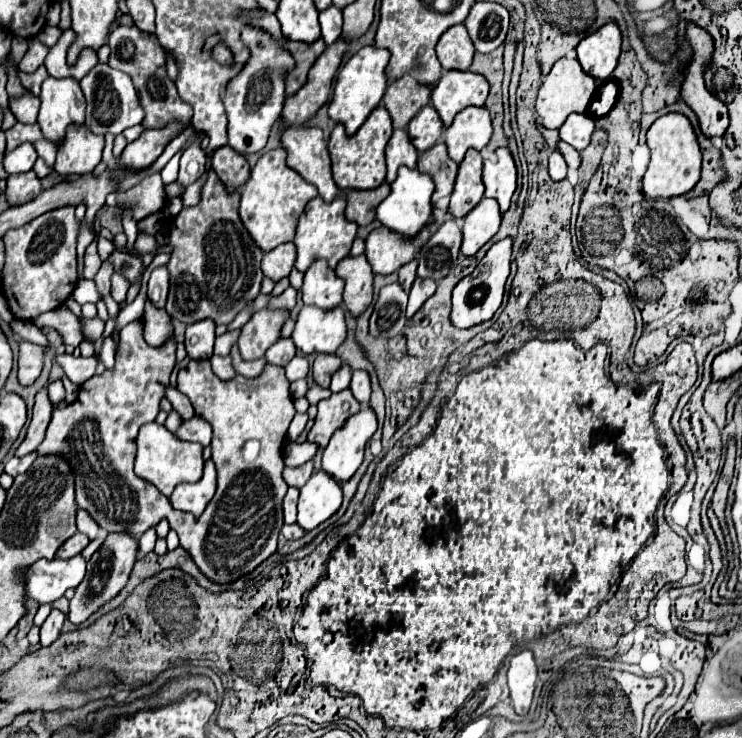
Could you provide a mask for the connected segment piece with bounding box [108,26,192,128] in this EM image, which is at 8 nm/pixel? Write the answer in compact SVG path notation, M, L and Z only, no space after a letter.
M118 26L110 34L108 46L112 48L108 64L120 72L126 72L134 82L134 88L146 110L146 120L142 124L144 128L164 128L170 120L188 122L192 118L190 104L186 104L178 96L174 82L166 74L166 54L154 38L138 32L138 28L134 28L134 26Z

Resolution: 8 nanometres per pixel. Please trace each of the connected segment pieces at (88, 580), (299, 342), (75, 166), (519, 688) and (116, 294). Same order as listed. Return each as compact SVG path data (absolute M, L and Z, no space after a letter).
M108 534L106 542L102 544L102 548L88 560L88 570L86 576L82 580L82 584L76 586L74 598L70 600L70 612L68 612L68 620L74 626L80 626L82 622L86 622L94 612L98 612L106 602L110 602L112 598L118 596L118 592L126 586L128 576L132 572L132 566L136 562L136 548L138 540L134 540L132 536L122 536L120 534Z
M304 306L290 338L304 354L334 354L346 338L344 310L336 308L334 312L322 312L320 308Z
M74 128L74 132L66 134L62 148L58 148L54 170L64 178L92 172L102 160L102 148L102 136L94 136L84 128Z
M520 650L512 656L508 668L508 688L516 714L524 716L532 704L532 694L538 678L538 668L530 650Z
M114 272L112 278L110 278L110 284L112 284L112 288L110 288L112 298L114 298L118 304L124 302L124 300L126 300L126 294L128 294L128 288L130 288L130 282L128 282L124 276L120 276L118 272Z

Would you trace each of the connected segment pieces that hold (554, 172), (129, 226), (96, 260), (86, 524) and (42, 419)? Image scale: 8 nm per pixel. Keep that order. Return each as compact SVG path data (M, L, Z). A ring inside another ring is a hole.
M552 152L552 156L550 156L550 166L548 166L548 174L550 174L550 178L554 180L554 182L560 182L560 180L564 180L566 178L566 162L562 160L562 154L560 152Z
M126 208L124 210L124 216L122 217L122 226L124 233L127 236L126 249L127 252L132 255L139 255L134 249L134 243L138 235L137 222L132 218L132 208Z
M96 240L86 248L86 256L84 256L84 270L82 270L82 278L86 278L86 280L92 280L94 276L96 276L96 272L98 272L98 268L102 266L102 260L100 260L100 256L98 256L98 252L96 252Z
M78 510L76 520L78 520L78 532L82 532L84 536L90 536L88 540L94 540L94 538L98 536L100 528L98 528L98 526L94 524L94 520L90 520L90 516L86 516L82 510Z
M44 388L36 396L32 420L30 420L30 426L28 426L24 442L16 450L16 456L26 456L26 454L36 452L38 444L42 442L42 436L46 434L46 428L48 428L48 422L50 422L50 414L52 414L52 408L50 408L50 400L46 400L46 388Z

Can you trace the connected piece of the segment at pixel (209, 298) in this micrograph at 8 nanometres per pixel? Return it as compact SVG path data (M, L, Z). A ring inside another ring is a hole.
M210 170L210 176L202 188L202 200L194 208L184 208L168 226L170 230L170 244L172 244L172 256L168 262L170 270L170 294L166 302L166 312L170 318L180 320L180 314L184 318L180 320L182 324L194 324L198 320L214 320L216 326L220 324L230 324L240 310L246 308L248 302L252 302L258 292L260 292L260 282L262 282L262 250L250 240L250 234L246 232L240 216L238 216L238 202L240 194L228 194L224 184L214 176L214 170Z

